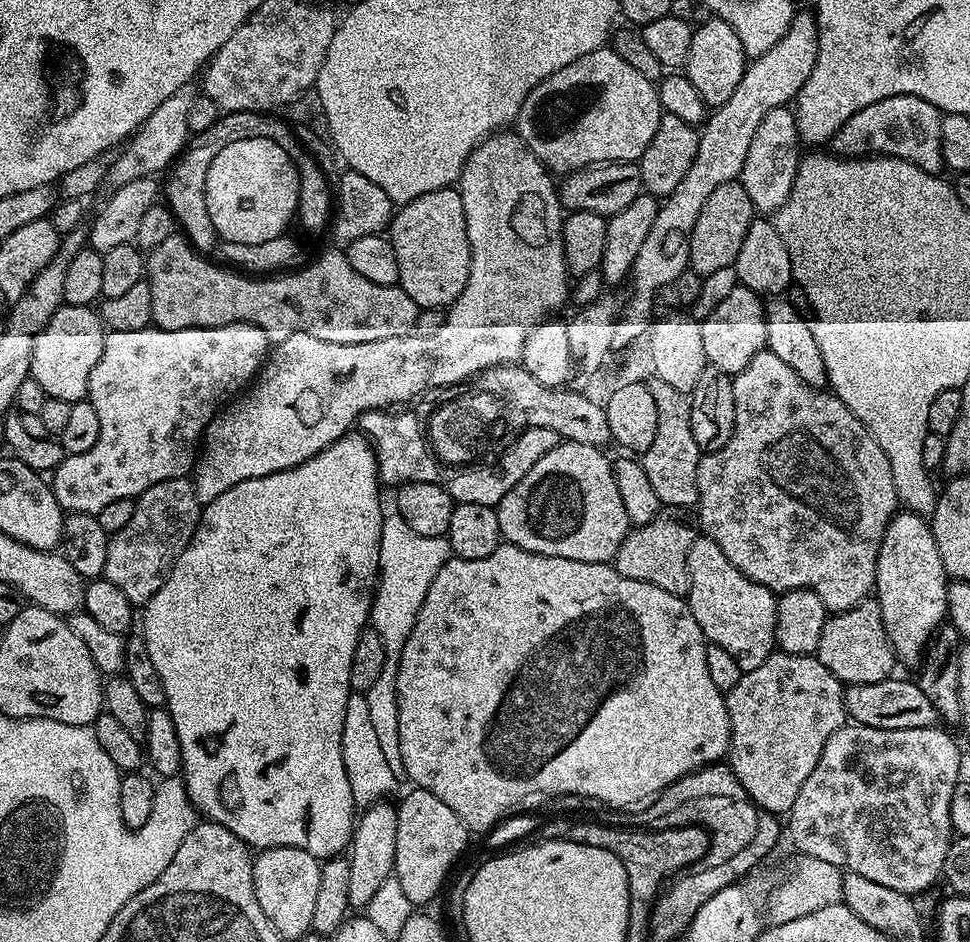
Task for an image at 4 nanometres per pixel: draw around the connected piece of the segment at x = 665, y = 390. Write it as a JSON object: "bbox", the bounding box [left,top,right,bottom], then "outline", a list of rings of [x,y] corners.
{"bbox":[642,378,701,508],"outline":[[[655,378],[647,381],[650,394],[654,394],[654,406],[658,406],[658,434],[654,434],[654,442],[642,453],[642,463],[646,470],[646,478],[654,486],[654,494],[658,494],[661,505],[672,508],[688,508],[700,499],[698,494],[698,462],[701,450],[698,442],[694,442],[694,430],[690,430],[691,399],[685,393],[674,390],[666,382]]]}

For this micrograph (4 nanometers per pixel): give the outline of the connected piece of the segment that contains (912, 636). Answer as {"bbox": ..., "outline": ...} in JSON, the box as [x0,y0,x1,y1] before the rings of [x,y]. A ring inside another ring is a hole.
{"bbox":[874,510,950,665],"outline":[[[907,510],[897,511],[886,526],[882,546],[878,550],[876,563],[876,587],[874,598],[882,606],[882,622],[896,651],[897,661],[915,665],[924,655],[933,636],[948,615],[948,585],[950,577],[942,566],[942,554],[938,554],[938,542],[934,542],[932,525],[925,517]]]}

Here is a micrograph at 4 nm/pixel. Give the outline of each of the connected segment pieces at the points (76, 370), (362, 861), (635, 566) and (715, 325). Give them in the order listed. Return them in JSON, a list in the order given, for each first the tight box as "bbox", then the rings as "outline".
[{"bbox":[31,304,105,404],"outline":[[[64,304],[52,315],[42,334],[36,336],[31,376],[42,385],[48,397],[62,398],[68,404],[85,399],[90,374],[94,374],[98,358],[102,358],[105,335],[104,322],[95,307]]]},{"bbox":[346,802,398,910],"outline":[[[392,802],[372,804],[355,817],[350,847],[346,859],[350,866],[349,909],[364,910],[382,883],[394,876],[396,863],[394,854],[398,846],[397,805]]]},{"bbox":[614,514,697,596],"outline":[[[661,514],[649,524],[633,527],[627,538],[618,546],[614,567],[618,574],[638,582],[650,582],[675,596],[688,595],[688,555],[697,533],[691,532],[680,520]]]},{"bbox":[700,286,766,374],"outline":[[[737,286],[705,320],[700,321],[702,350],[706,350],[709,365],[729,374],[741,372],[754,358],[754,354],[765,351],[766,318],[761,297],[750,289]]]}]

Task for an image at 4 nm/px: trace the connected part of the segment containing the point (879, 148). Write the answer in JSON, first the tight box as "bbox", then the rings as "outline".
{"bbox":[830,95,945,175],"outline":[[[895,95],[871,103],[852,115],[832,137],[830,146],[835,155],[845,158],[890,156],[908,160],[927,173],[941,175],[945,169],[941,146],[943,117],[940,109],[925,99],[916,95]]]}

